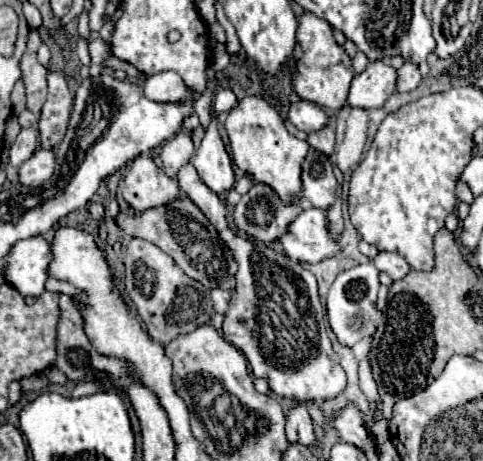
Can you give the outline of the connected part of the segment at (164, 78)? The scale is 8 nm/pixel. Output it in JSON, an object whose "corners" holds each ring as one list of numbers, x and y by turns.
{"corners":[[164,71,146,79,144,97,158,103,178,103,186,101,190,97,190,91,178,73]]}

